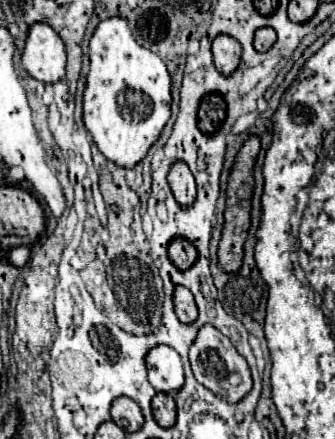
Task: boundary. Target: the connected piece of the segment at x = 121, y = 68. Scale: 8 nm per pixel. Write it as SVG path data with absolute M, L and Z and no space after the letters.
M122 17L102 21L90 39L90 73L84 91L84 125L100 153L118 167L132 169L160 139L170 119L172 79L166 63L138 45Z

